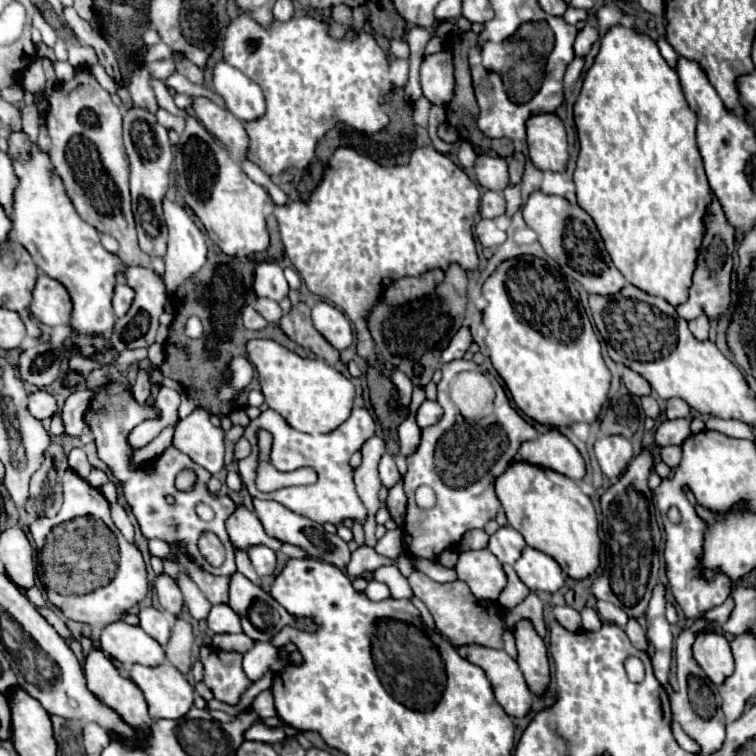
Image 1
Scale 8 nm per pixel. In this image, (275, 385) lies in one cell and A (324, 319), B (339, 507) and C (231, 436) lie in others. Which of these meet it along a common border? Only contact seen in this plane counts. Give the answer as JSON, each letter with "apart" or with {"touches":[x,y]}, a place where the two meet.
{"A":"apart","B":{"touches":[306,432]},"C":"apart"}

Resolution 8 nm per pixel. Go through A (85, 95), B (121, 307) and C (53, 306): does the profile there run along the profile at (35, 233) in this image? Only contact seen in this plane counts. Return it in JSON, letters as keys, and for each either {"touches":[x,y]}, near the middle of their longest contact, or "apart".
{"A":{"touches":[69,196]},"B":{"touches":[111,300]},"C":{"touches":[67,292]}}

